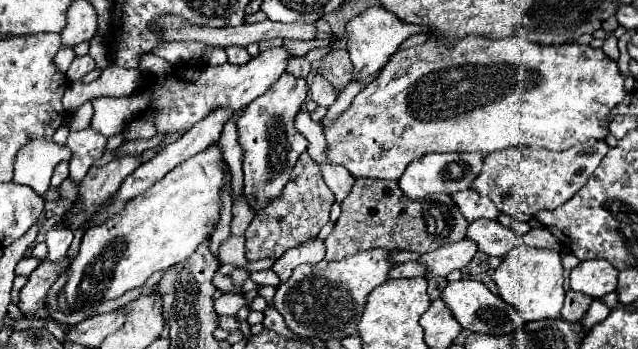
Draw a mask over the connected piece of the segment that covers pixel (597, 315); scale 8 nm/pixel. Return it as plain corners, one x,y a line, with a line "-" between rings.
595,299
593,303
591,303
591,307
589,307
589,311
585,313
585,317
581,319
581,325
585,327
585,331
589,331
593,325
597,325
597,323
601,323
607,315
609,315
609,307
601,301
601,299

